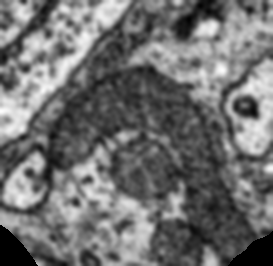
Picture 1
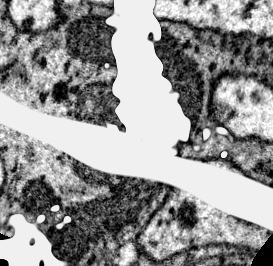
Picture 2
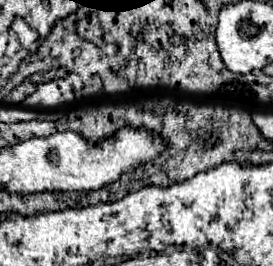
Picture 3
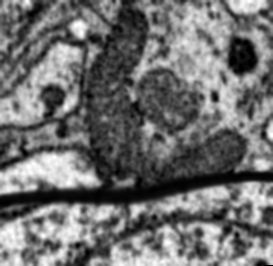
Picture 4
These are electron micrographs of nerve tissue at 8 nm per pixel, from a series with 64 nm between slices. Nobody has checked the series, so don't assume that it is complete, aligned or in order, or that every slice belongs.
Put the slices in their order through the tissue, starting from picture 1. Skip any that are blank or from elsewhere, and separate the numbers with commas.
1, 2, 4, 3

